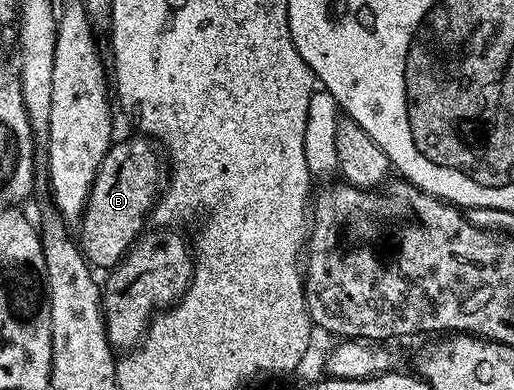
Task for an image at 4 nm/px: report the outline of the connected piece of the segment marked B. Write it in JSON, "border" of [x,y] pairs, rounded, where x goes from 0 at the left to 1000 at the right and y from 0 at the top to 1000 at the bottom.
{"border":[[[259,351],[224,362],[202,400],[150,582],[148,618],[160,659],[177,685],[193,682],[200,697],[220,692],[268,618],[280,590],[276,577],[294,556],[319,477],[319,405],[309,377],[290,351]]]}

